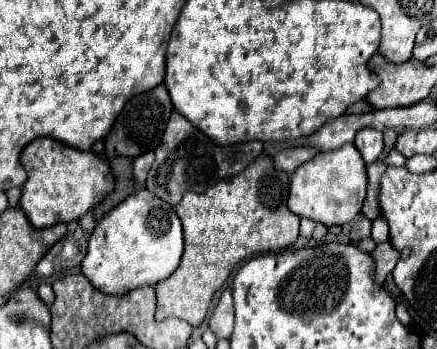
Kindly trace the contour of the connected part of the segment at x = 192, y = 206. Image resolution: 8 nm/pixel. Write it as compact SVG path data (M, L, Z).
M260 155L236 177L218 181L204 193L194 191L184 193L182 201L174 207L184 227L184 255L178 269L168 279L156 283L156 297L158 297L156 319L162 321L166 317L180 317L190 325L198 327L208 313L214 293L224 285L224 281L240 261L244 261L248 255L260 255L264 251L282 251L288 245L292 245L298 239L300 217L286 207L288 189L290 189L288 173L278 171L274 167L272 157Z

